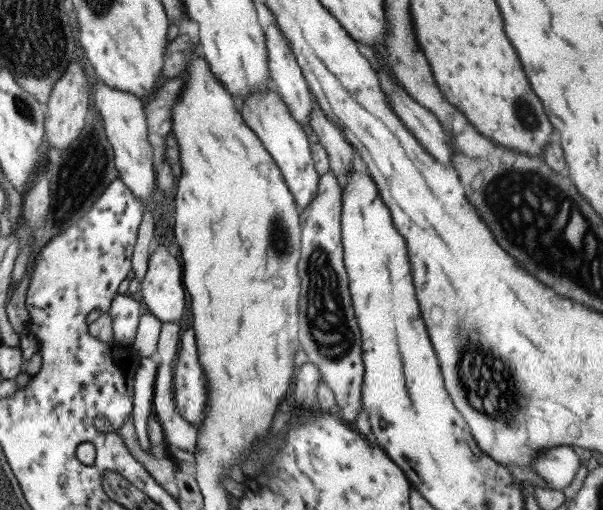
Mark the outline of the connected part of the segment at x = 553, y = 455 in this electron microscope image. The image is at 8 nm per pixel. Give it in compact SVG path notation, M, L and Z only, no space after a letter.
M555 445L539 453L533 461L533 469L551 487L566 489L580 467L579 456L569 445Z

